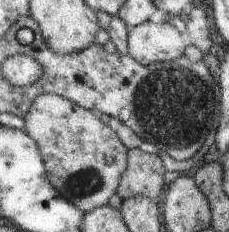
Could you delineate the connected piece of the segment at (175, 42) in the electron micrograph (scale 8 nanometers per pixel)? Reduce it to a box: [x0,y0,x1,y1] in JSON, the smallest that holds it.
[127,21,186,66]

